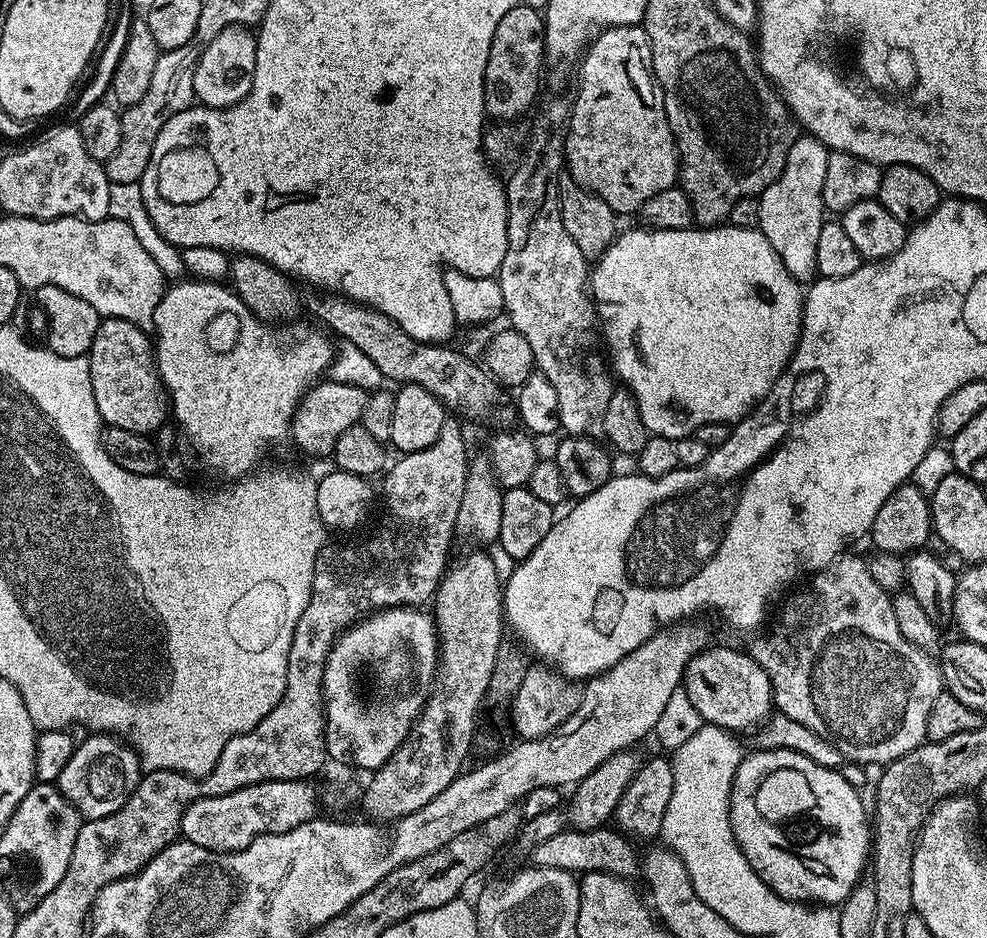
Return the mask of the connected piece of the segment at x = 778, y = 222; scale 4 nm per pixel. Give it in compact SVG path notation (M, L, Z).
M804 134L790 146L786 166L766 191L760 193L760 223L758 231L768 239L770 246L782 258L786 270L795 280L811 282L817 279L816 254L818 234L826 222L826 209L822 198L822 182L826 182L826 162L829 149L821 140Z

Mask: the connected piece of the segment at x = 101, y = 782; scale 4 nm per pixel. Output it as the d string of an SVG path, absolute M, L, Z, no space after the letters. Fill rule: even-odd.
M88 734L85 737L84 741L79 741L70 762L66 762L62 769L58 787L84 820L97 820L114 814L132 797L140 785L142 769L140 757L132 745L125 744L119 736Z

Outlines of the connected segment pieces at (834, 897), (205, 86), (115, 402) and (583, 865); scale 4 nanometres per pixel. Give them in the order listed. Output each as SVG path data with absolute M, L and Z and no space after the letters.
M752 750L744 761L737 763L732 777L732 801L730 802L730 822L734 830L734 838L740 844L746 862L762 878L764 885L772 892L777 892L784 900L811 902L816 906L840 906L861 883L860 875L865 875L870 864L870 849L872 847L872 830L870 827L870 812L864 809L864 800L856 793L856 788L843 776L843 771L826 766L818 766L818 762L810 762L802 754L794 754L790 750Z
M233 26L222 30L201 49L200 60L194 72L196 100L203 106L214 109L228 108L242 101L253 86L257 64L256 36L247 27Z
M109 316L101 319L98 334L94 334L94 342L87 357L90 362L90 382L94 390L94 402L98 406L100 419L105 425L143 434L153 434L152 432L158 431L163 426L164 416L166 420L166 400L162 395L160 378L156 375L154 348L145 329L122 318Z
M612 826L602 828L569 827L563 832L554 834L554 838L546 838L542 842L531 845L531 863L537 868L566 870L573 874L605 872L606 874L632 878L638 872L638 854L632 850L629 842L631 843L625 835Z

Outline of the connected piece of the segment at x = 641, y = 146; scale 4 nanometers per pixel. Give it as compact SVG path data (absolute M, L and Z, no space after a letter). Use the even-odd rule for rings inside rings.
M627 24L617 28L605 28L583 53L578 65L580 72L580 89L576 92L576 101L571 101L572 116L568 119L568 137L564 140L564 159L566 161L567 175L574 177L581 186L594 193L610 210L617 214L623 212L639 213L654 194L662 194L662 190L677 187L680 175L680 155L676 152L676 139L670 130L670 122L666 118L664 109L664 97L658 91L658 85L652 75L652 55L650 54L650 42L646 30L640 24Z

